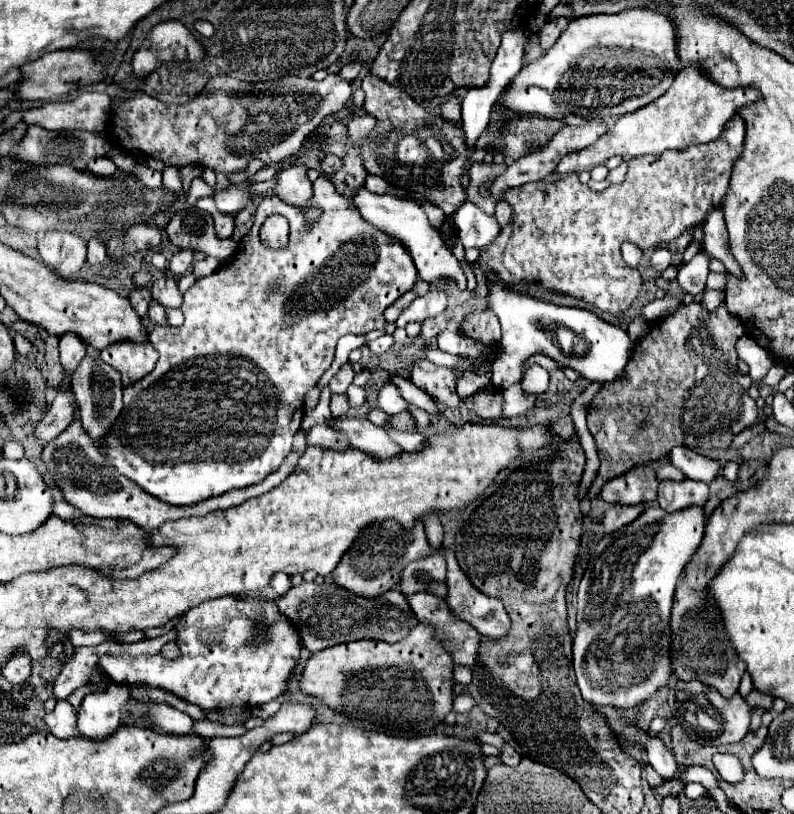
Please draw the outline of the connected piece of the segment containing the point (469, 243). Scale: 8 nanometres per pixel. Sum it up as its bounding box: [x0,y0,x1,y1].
[452,197,500,251]

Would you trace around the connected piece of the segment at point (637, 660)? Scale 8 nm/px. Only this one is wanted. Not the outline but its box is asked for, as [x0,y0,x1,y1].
[572,505,704,709]

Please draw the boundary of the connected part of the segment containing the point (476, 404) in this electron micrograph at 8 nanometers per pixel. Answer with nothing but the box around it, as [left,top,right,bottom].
[464,383,504,421]

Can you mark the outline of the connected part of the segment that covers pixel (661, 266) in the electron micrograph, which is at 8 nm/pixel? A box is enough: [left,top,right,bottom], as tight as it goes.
[650,247,674,271]

